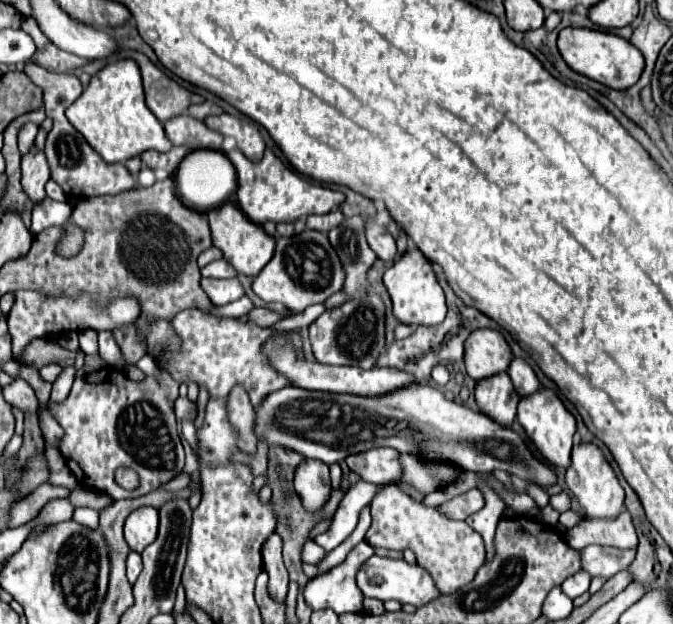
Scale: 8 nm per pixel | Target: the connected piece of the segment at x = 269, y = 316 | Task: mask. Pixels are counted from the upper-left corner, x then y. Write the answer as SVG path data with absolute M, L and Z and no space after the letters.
M253 309L253 311L249 313L249 319L251 319L253 323L261 325L261 327L273 327L277 321L285 319L287 315L291 315L291 313L289 313L289 311L287 311L287 313L275 313L275 311L271 311L271 309Z

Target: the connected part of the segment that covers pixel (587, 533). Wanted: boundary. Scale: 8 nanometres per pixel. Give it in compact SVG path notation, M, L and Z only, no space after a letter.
M623 511L613 521L581 521L581 525L565 533L565 541L573 549L585 549L585 545L609 545L617 549L637 547L637 533L631 521L631 515Z

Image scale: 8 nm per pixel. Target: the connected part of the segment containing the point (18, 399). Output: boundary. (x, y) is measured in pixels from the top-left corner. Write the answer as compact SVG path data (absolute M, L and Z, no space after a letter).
M15 379L11 385L3 387L3 397L9 405L23 413L37 413L37 397L25 379Z

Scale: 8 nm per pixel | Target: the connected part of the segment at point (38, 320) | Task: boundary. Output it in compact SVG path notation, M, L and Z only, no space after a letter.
M17 291L15 293L15 305L7 315L7 325L11 333L13 343L13 359L19 359L23 349L33 339L53 339L61 337L69 331L85 331L85 329L115 329L125 323L131 323L139 317L139 303L137 299L117 299L105 309L97 309L91 305L91 299L87 295L81 295L79 299L53 299L37 291Z

